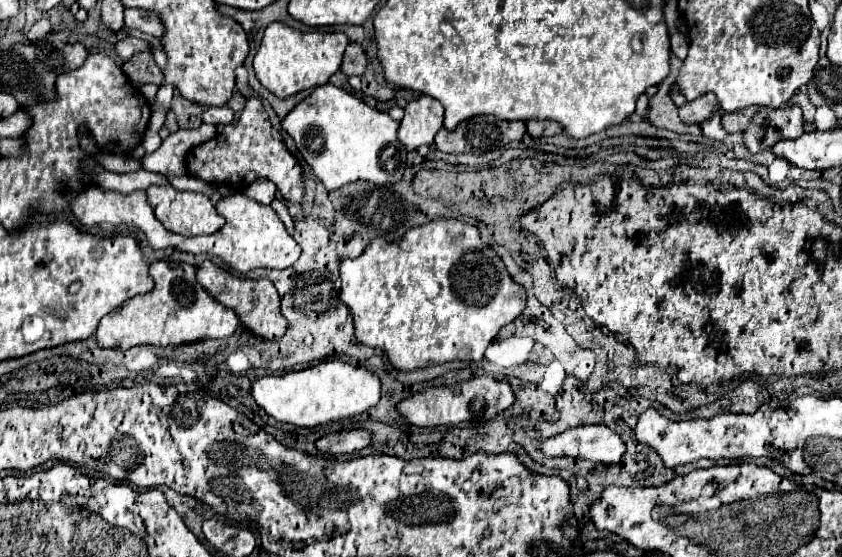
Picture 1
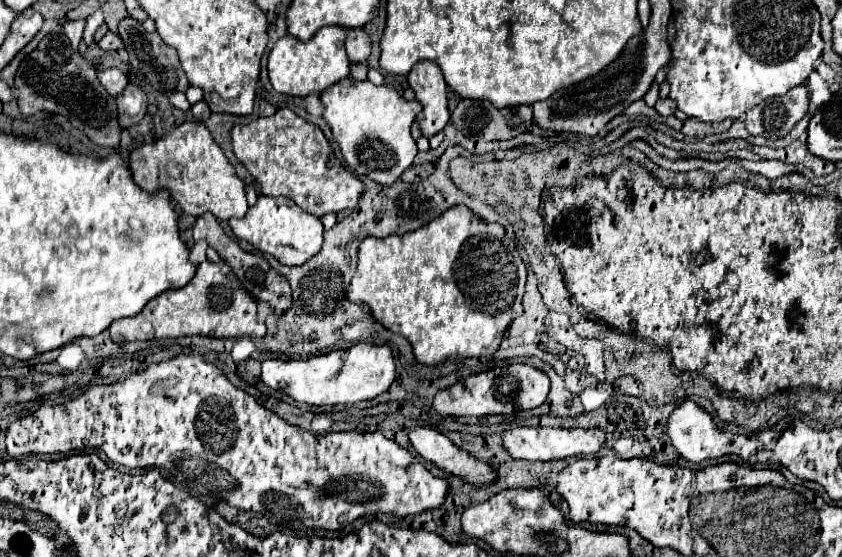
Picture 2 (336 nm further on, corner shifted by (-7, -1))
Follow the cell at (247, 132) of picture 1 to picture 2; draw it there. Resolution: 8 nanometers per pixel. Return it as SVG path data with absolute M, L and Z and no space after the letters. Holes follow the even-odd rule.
M278 109L272 117L236 125L232 129L232 147L234 155L260 185L262 195L290 197L300 209L316 217L354 209L364 191L362 181L342 165L320 127L290 109Z

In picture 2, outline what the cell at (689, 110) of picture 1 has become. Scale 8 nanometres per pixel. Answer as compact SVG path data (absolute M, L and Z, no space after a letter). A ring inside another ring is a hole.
M666 97L666 99L658 99L656 101L656 105L654 105L654 109L660 113L660 115L672 115L674 113L674 109L676 109L676 101L672 101L670 97Z

